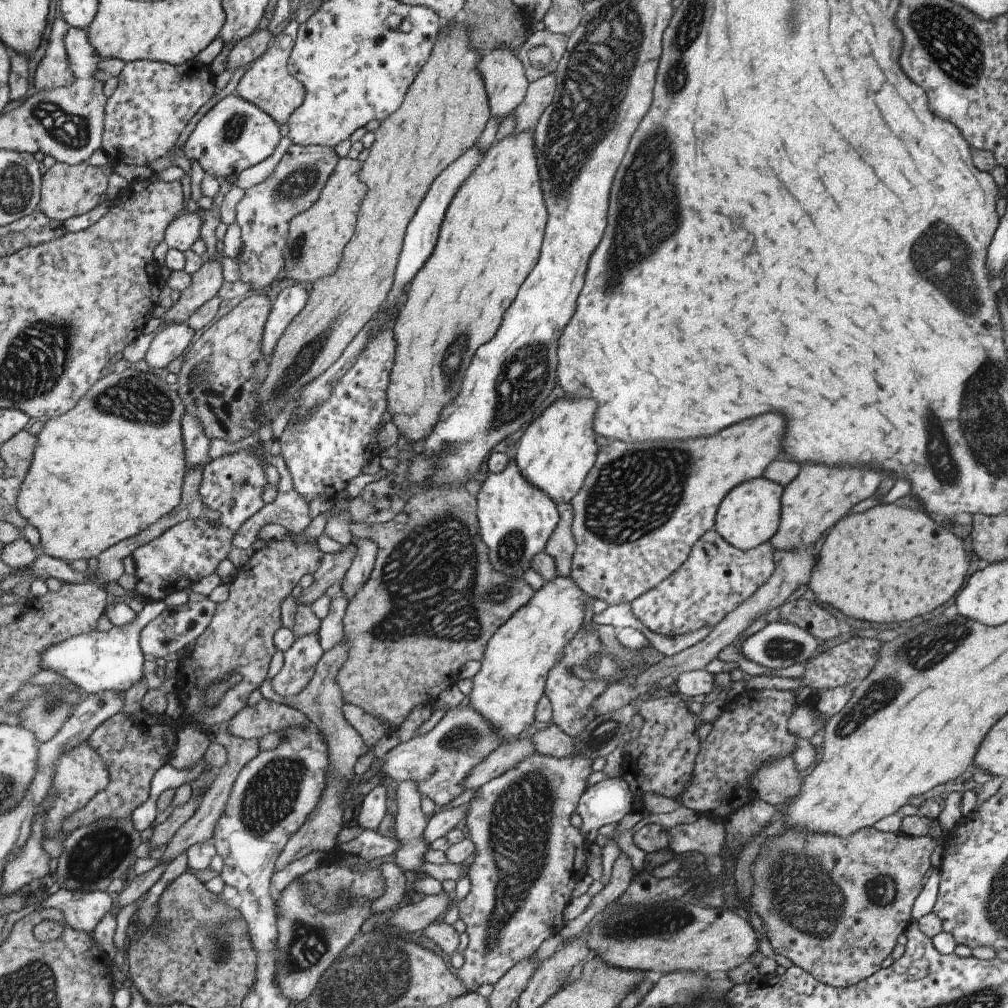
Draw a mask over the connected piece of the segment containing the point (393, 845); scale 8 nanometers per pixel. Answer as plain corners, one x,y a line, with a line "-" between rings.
364,829
363,832
349,843
342,844
339,849
344,852
352,852
366,863
378,860
381,854
390,856
399,847
399,841
391,840
389,836
381,836
377,831

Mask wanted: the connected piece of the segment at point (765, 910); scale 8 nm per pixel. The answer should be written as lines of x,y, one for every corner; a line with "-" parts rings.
790,827
781,835
772,835
762,842
759,855
751,865
751,875
754,882
752,894
741,905
749,914
760,916
760,920
764,923
765,934
778,955
790,958
794,965
809,972
815,979
824,984
838,988
857,984
857,982
868,978
880,969
881,962
894,950
897,942
903,940
903,932
912,920
911,910
914,901
923,887
924,874
928,872
928,868
931,866
932,852
942,842
942,836
936,839
930,837
930,835
908,837
900,833
883,833
877,831
874,827
861,828
847,837
838,836
836,833
809,831
808,829
799,831
798,827

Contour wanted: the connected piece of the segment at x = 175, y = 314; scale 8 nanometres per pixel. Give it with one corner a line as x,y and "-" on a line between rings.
206,262
191,275
190,286
180,293
177,302
173,302
172,307
164,313
162,322
166,322
167,326
172,323
186,323
194,312
218,294
222,284
224,279
220,264

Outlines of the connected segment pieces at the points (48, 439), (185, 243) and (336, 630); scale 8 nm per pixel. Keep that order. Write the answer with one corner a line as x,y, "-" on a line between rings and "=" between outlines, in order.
127,366
123,372
110,372
100,377
90,390
78,399
68,412
57,417
45,419
44,427
35,436
37,443
34,449
33,459
21,484
17,496
18,512
32,524
38,534
40,534
40,544
43,553
51,557
65,561
75,561
76,559
96,558
107,548
126,540
127,538
142,532
147,526
160,520
165,514
175,509
181,503
184,477
187,474
185,463
185,448
183,445
182,417
185,415
185,406
180,400
179,394
174,386
166,383
164,379
153,373
145,373
140,369
133,369
=
201,208
194,212
186,211
184,214
174,218
166,227
163,240
170,249
176,249
184,252
200,239
200,228
204,224
=
344,595
334,596
328,616
324,620
321,620
317,632
319,643
324,651
333,649
343,640
343,633
345,632
343,618
348,603

